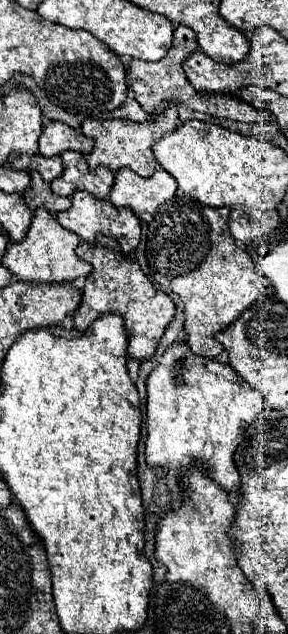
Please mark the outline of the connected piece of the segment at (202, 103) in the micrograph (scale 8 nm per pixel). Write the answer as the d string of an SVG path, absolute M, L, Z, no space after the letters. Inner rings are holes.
M176 26L174 30L174 42L172 42L172 48L168 50L166 58L158 60L158 62L146 62L146 60L132 60L130 62L130 70L128 70L128 84L132 86L134 94L136 94L136 100L140 102L140 106L146 110L146 112L154 112L154 108L160 104L160 102L182 102L186 104L188 108L192 110L198 110L198 112L204 112L204 114L210 114L210 116L218 116L218 118L230 118L230 120L238 120L238 122L248 122L248 124L254 124L254 122L262 122L266 118L264 112L256 110L254 106L242 102L238 96L234 94L210 94L210 92L200 92L196 90L184 70L182 70L182 62L186 60L186 52L194 52L198 48L198 42L196 42L196 34L192 30L188 30L188 26ZM230 98L236 98L240 100L240 104L236 104L236 112L234 114L228 114L228 100Z

